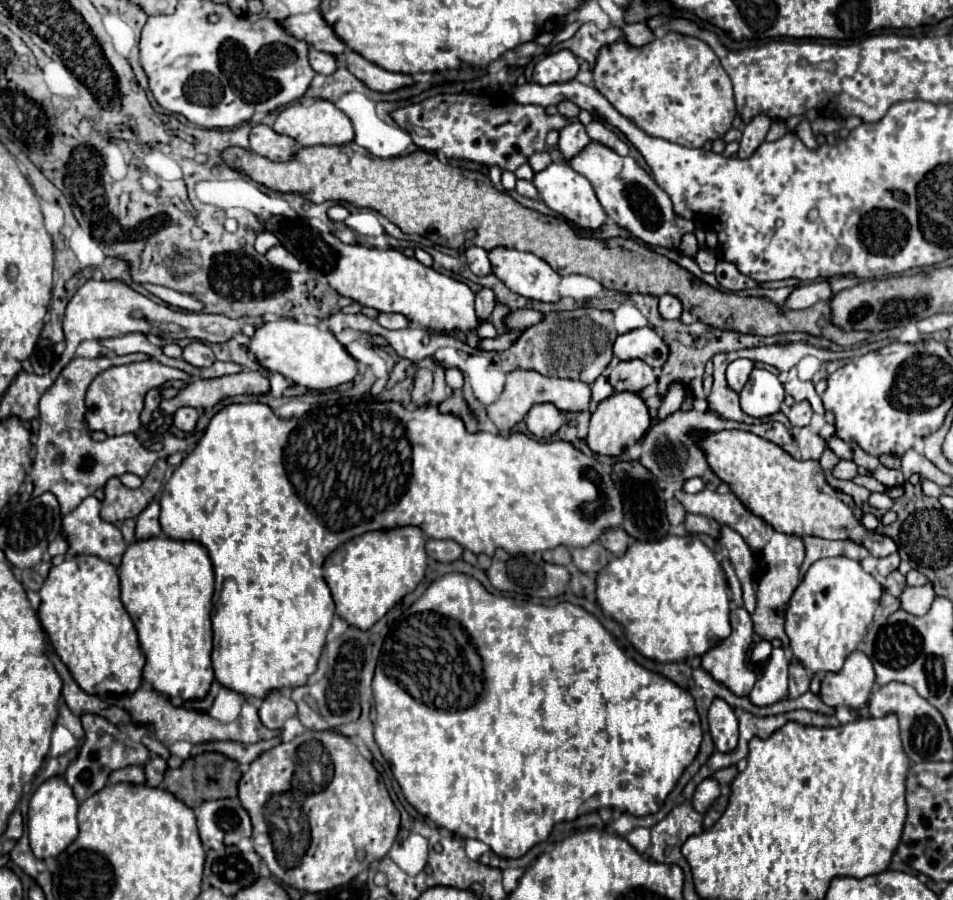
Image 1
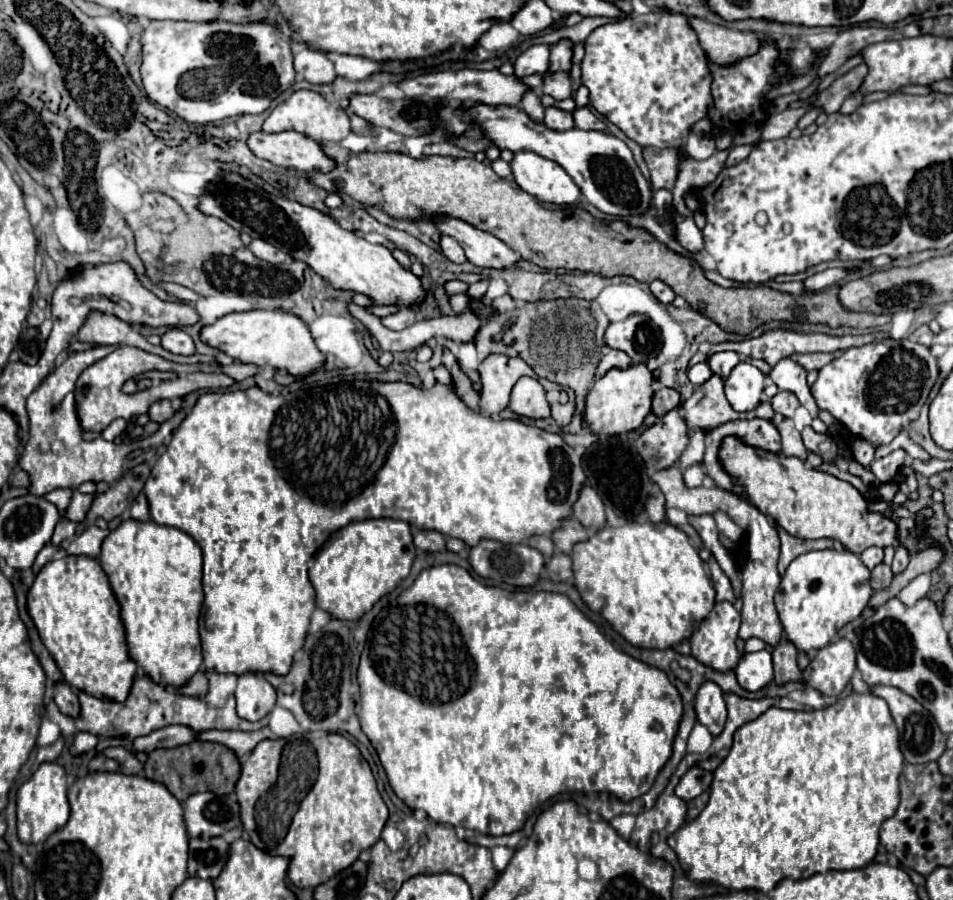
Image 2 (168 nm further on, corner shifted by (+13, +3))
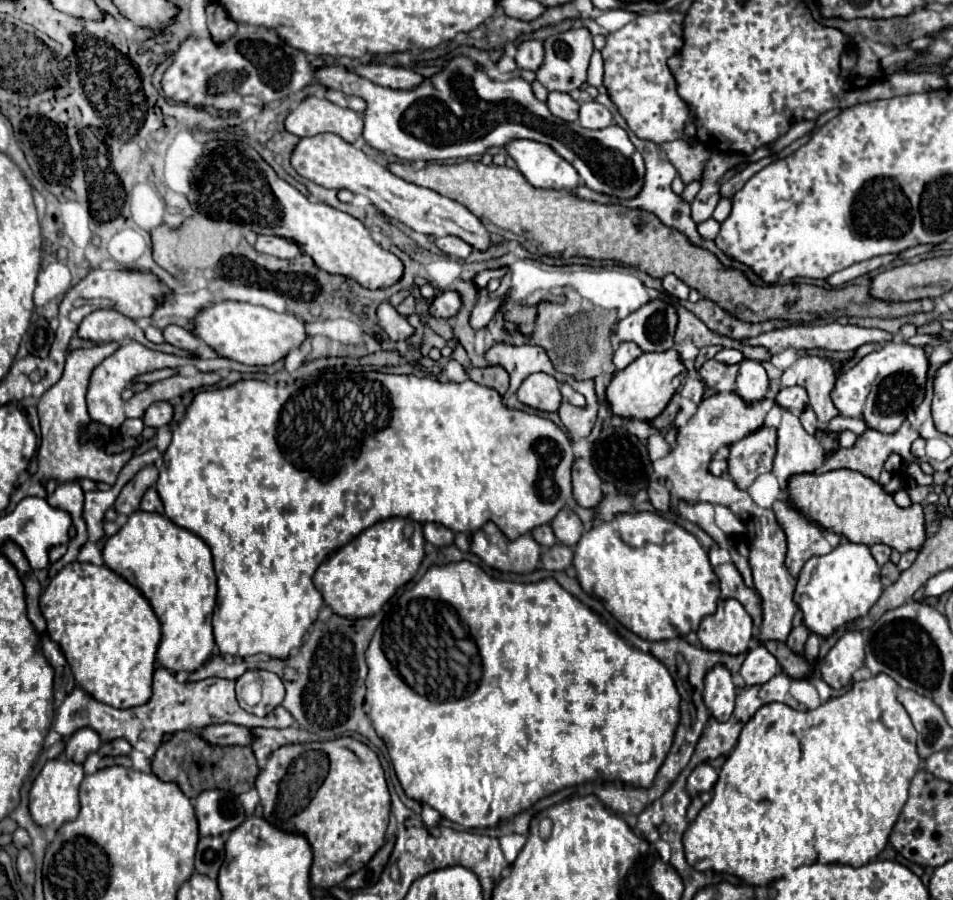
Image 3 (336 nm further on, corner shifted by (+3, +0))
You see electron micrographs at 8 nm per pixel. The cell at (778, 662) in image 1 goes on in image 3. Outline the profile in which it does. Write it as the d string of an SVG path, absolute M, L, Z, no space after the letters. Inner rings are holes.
M757 646L757 648L749 650L739 674L749 686L755 686L755 684L765 684L779 670L781 668L779 668L779 662L775 660L775 656L765 646Z

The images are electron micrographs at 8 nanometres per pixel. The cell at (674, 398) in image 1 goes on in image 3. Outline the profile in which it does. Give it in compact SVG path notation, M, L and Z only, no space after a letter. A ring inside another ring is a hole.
M633 418L633 420L627 422L627 432L629 432L629 434L635 434L635 436L641 438L641 440L645 440L645 438L649 438L649 436L655 432L655 428L651 428L651 426L649 426L647 422L643 422L643 420Z

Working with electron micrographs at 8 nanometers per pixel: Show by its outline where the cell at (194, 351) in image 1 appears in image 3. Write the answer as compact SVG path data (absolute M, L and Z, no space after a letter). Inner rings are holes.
M167 326L163 330L163 336L169 344L173 344L177 348L183 348L183 350L189 350L189 352L195 352L197 346L199 346L199 340L195 340L195 336L191 336L189 330L179 328L179 326Z

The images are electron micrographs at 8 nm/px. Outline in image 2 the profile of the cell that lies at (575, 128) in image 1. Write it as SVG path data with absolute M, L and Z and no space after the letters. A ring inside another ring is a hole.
M555 107L545 109L543 123L545 123L545 127L549 127L553 131L567 131L567 129L573 129L575 127L573 113L565 113L565 111L559 111Z

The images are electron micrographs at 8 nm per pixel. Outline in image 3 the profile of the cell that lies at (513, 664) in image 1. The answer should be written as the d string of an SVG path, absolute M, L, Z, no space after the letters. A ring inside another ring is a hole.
M461 560L461 562L455 562L455 564L441 564L441 566L431 566L427 570L427 574L407 592L403 592L397 600L397 606L395 610L389 614L389 618L379 624L379 628L375 630L371 642L369 642L369 648L367 648L367 666L369 666L369 674L367 674L367 680L365 680L366 695L365 695L365 712L369 716L369 720L373 722L373 728L377 732L377 736L385 742L387 750L389 750L389 756L393 760L393 768L395 768L395 774L405 790L405 794L417 802L425 802L429 804L431 808L435 808L443 818L449 818L451 822L457 822L459 826L463 828L489 828L489 826L497 826L501 820L509 820L513 818L515 814L519 814L521 810L527 810L531 808L537 800L561 790L561 788L567 788L567 786L575 786L575 784L583 784L583 782L589 782L589 780L595 780L597 776L603 776L603 778L609 778L609 780L621 780L629 786L637 786L637 788L647 788L647 784L651 784L651 780L655 778L655 772L659 770L659 764L663 764L663 756L667 756L667 748L671 748L671 740L673 740L673 734L675 734L675 728L679 724L679 694L675 692L675 684L671 680L671 674L667 672L667 668L663 668L663 664L659 664L659 660L655 660L655 656L651 656L649 652L641 652L633 646L629 646L623 638L619 638L617 634L610 628L607 628L599 616L595 612L591 612L589 608L585 608L585 604L581 604L573 594L569 594L567 590L563 590L555 578L543 578L539 582L529 582L529 584L519 584L519 582L505 582L505 580L497 580L497 578L491 578L481 566L469 562L469 560ZM487 744L493 744L495 746L495 752L491 754L481 754L481 748L487 746Z

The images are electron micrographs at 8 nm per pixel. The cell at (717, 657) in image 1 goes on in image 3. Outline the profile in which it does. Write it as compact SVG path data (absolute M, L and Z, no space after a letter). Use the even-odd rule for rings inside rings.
M729 598L719 600L717 612L705 616L697 628L697 636L703 648L739 654L749 648L753 620L741 606L741 602Z

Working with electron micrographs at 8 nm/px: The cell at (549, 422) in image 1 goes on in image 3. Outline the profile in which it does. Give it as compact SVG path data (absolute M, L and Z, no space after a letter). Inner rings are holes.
M545 372L531 374L519 386L517 398L519 398L519 402L523 402L531 408L537 408L543 412L555 412L561 404L559 382Z

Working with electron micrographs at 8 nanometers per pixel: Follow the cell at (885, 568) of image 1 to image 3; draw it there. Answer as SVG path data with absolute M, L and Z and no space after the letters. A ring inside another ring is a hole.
M873 544L873 546L871 546L871 554L873 554L873 558L877 560L877 564L883 566L883 564L889 560L891 548L885 546L885 544Z

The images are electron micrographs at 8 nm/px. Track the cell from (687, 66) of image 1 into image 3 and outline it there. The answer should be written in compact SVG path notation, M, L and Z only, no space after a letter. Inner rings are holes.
M683 12L643 14L609 34L607 46L601 50L605 60L603 84L611 100L639 138L657 144L683 138L683 124L691 122L691 110L675 92L675 80L671 80L667 68L667 56L673 56L683 46L681 28Z

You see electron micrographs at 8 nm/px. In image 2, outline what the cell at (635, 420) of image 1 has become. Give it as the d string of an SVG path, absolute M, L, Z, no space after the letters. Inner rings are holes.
M633 365L625 371L611 369L605 377L597 379L593 389L587 393L587 405L585 405L585 423L589 425L591 433L615 437L641 427L643 419L651 411L651 397L653 397L651 381L653 373L645 365Z

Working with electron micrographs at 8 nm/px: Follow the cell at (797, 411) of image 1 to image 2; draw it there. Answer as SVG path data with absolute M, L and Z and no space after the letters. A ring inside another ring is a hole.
M779 391L771 399L771 405L773 405L775 413L781 413L783 417L789 417L791 419L793 413L795 413L795 409L799 407L799 399L793 393L789 393L789 391Z

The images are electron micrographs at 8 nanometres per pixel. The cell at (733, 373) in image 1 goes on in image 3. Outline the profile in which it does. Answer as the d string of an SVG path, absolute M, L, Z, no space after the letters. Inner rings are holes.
M723 348L721 352L715 354L715 360L723 362L723 364L737 364L743 360L743 354L739 350L733 350L733 348Z

